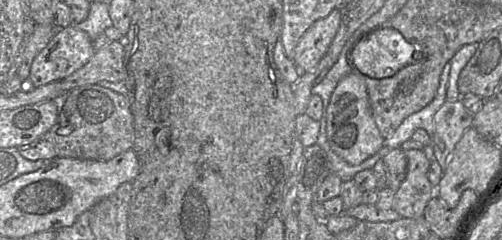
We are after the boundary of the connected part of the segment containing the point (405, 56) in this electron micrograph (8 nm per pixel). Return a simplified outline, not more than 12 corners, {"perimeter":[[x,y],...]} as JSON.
{"perimeter":[[392,28],[365,34],[349,56],[357,75],[391,77],[413,46]]}

